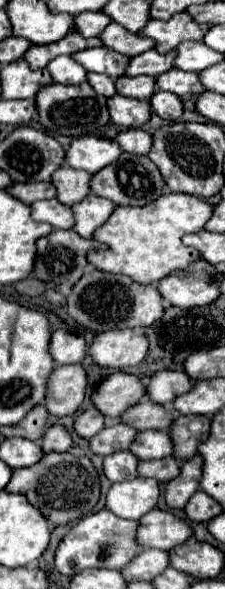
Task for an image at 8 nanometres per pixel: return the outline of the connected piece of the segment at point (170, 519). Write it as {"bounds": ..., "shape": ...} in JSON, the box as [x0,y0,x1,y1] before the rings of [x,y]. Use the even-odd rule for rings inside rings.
{"bounds":[136,509,192,551],"shape":[[[152,509],[138,521],[136,543],[140,547],[156,547],[168,551],[180,543],[184,543],[192,535],[192,529],[178,517],[168,511]]]}

